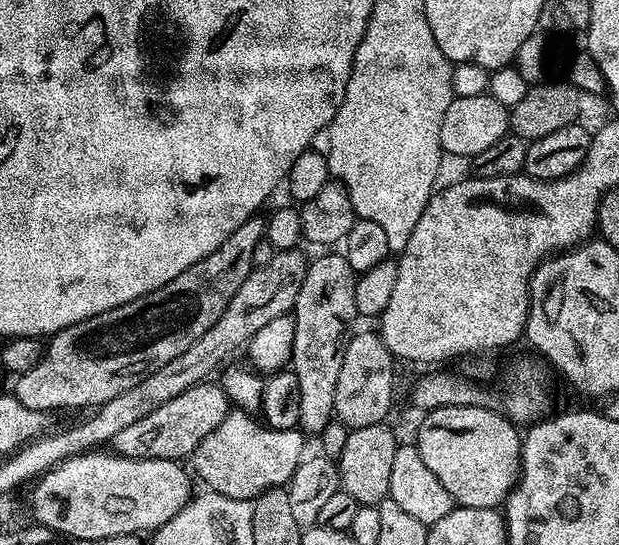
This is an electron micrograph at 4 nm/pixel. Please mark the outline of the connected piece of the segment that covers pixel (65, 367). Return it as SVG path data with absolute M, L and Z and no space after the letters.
M253 216L242 224L210 256L198 260L182 276L174 276L170 284L150 292L147 298L130 300L110 312L102 312L98 316L90 316L78 324L65 330L59 330L51 335L47 343L44 359L34 368L30 368L24 382L18 391L20 402L30 410L49 412L48 410L74 410L78 406L91 406L97 408L114 400L114 396L122 396L126 388L134 388L138 380L146 380L150 372L158 372L162 364L170 364L174 356L182 356L190 344L194 344L213 326L214 320L226 312L226 304L234 300L234 292L242 288L242 280L250 276L254 269L254 248L262 240L266 232L266 222L263 217Z

